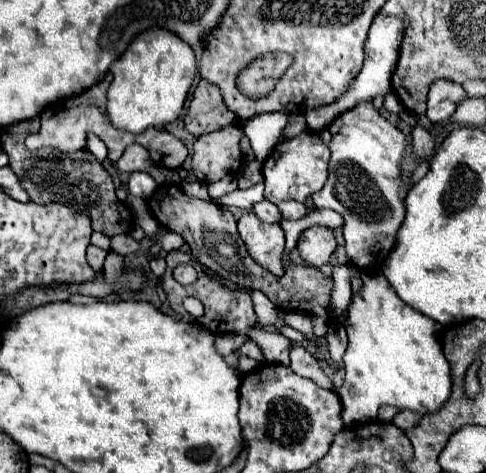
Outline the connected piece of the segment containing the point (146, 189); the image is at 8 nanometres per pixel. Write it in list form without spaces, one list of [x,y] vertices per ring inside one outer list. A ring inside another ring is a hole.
[[[133,173],[131,179],[129,179],[129,191],[131,191],[131,195],[135,195],[135,197],[149,199],[155,189],[157,189],[157,181],[155,181],[151,175]]]

